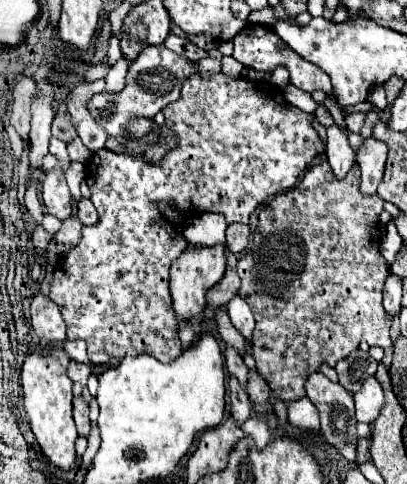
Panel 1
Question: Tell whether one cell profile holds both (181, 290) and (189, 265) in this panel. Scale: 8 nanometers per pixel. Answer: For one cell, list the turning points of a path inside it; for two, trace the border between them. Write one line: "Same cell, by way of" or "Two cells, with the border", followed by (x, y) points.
Same cell, by way of (189, 278)

